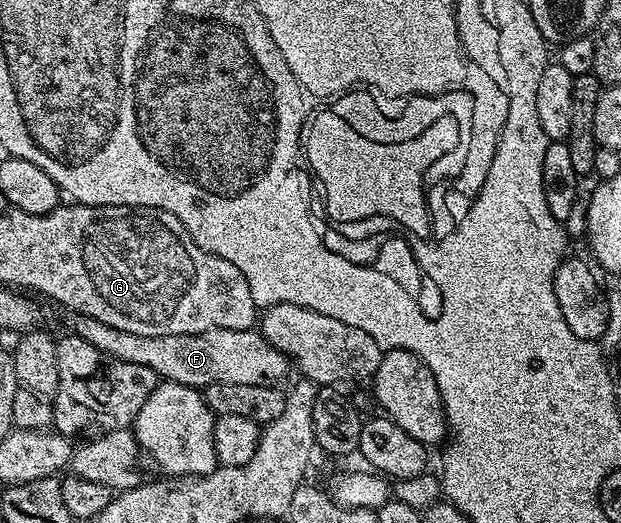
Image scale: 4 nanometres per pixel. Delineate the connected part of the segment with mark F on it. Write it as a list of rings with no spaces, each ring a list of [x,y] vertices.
[[[75,315],[73,331],[84,342],[92,342],[96,350],[124,362],[136,362],[136,366],[148,366],[162,380],[187,384],[202,390],[207,384],[231,384],[232,386],[278,386],[289,372],[292,361],[276,346],[265,340],[261,332],[248,330],[204,330],[200,334],[164,334],[145,336],[128,330],[116,330],[96,318]]]

